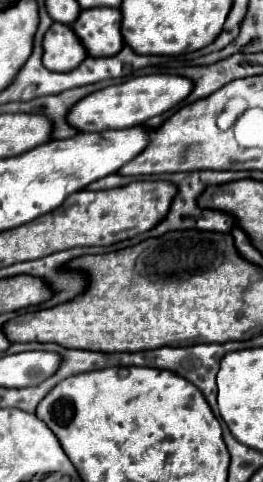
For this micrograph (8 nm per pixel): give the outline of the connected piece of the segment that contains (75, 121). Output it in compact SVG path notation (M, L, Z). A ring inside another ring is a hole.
M171 74L137 76L127 82L101 88L81 98L77 104L71 106L67 114L67 122L79 132L101 132L101 130L113 130L113 128L139 126L145 120L171 110L175 104L179 104L183 98L189 96L189 90L191 90L189 80L181 76L171 76Z

